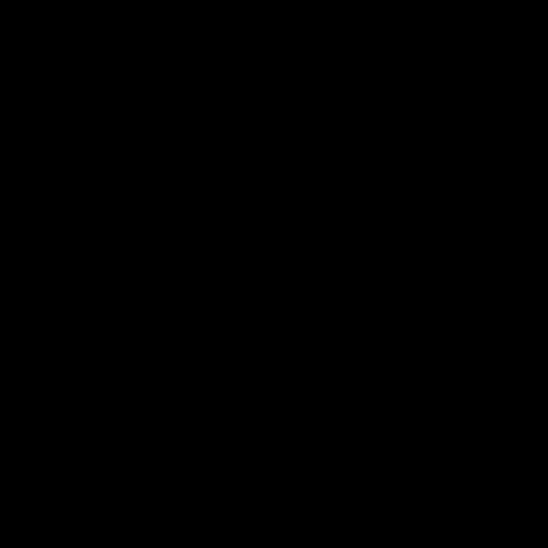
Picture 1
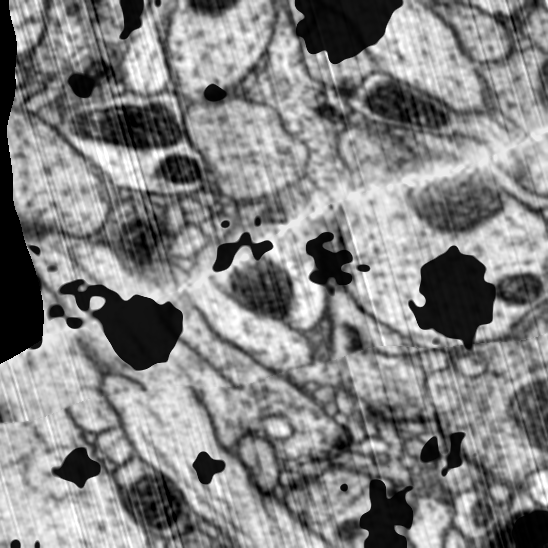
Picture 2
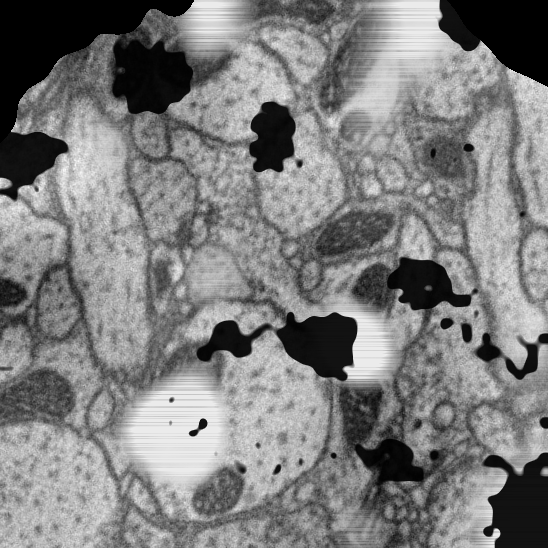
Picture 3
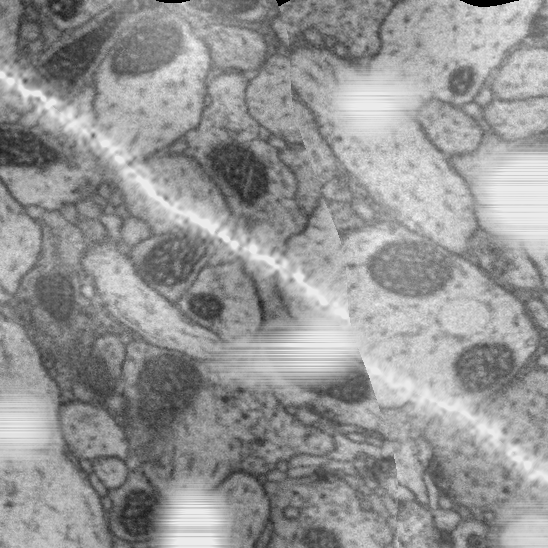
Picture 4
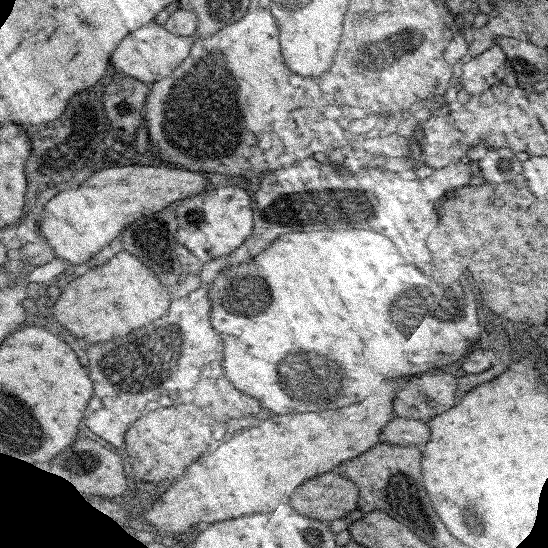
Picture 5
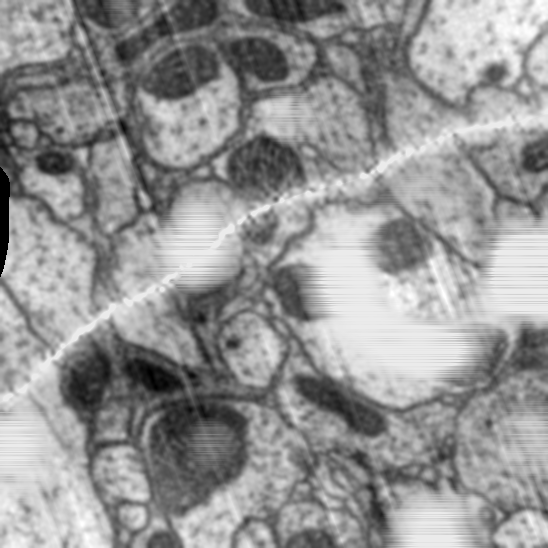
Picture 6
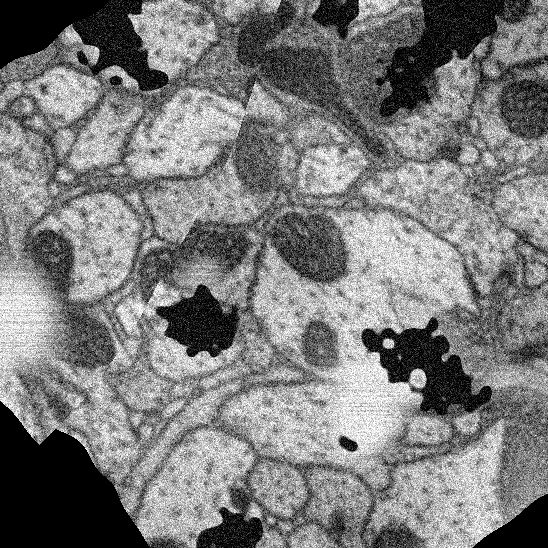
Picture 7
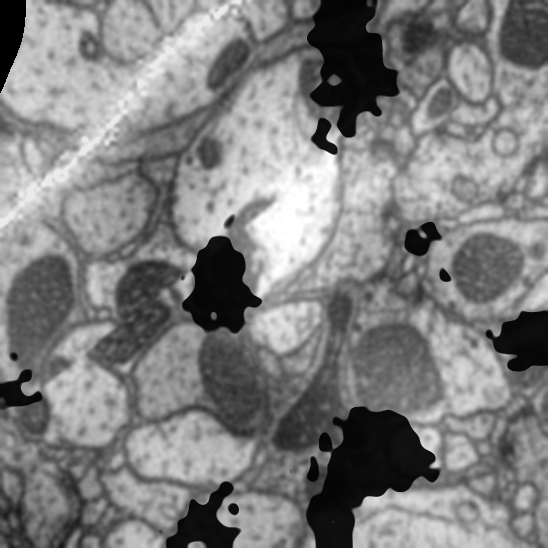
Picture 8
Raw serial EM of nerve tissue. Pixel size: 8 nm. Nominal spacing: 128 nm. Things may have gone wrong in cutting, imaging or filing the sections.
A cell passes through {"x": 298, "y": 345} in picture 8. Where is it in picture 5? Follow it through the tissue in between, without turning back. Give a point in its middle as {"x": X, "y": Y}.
{"x": 211, "y": 224}

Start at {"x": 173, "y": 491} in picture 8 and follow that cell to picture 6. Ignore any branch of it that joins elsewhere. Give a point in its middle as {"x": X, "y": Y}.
{"x": 115, "y": 163}

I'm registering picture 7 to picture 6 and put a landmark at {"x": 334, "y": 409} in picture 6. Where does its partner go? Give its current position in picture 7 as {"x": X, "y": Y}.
{"x": 429, "y": 210}

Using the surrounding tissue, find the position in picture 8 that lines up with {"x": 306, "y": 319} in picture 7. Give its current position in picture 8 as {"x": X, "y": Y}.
{"x": 216, "y": 176}

